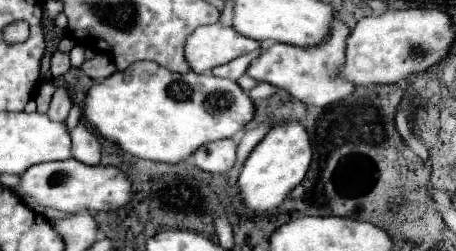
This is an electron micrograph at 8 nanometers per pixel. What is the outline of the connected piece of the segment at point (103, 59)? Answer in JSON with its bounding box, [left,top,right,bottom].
[81,54,117,80]

